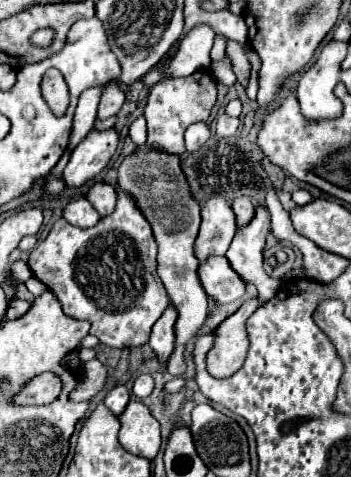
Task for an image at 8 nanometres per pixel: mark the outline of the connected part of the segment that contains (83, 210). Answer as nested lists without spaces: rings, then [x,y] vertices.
[[[79,198],[79,200],[69,202],[65,212],[63,212],[63,218],[69,224],[79,226],[79,228],[89,228],[89,226],[95,226],[99,222],[99,214],[87,198]]]

